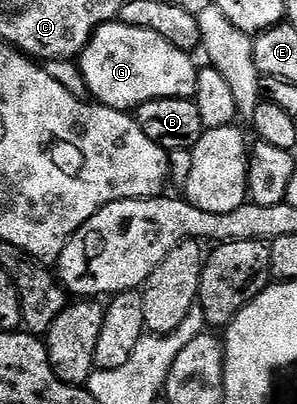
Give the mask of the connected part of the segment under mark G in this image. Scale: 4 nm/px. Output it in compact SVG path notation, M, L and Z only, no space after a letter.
M109 22L97 28L88 39L87 46L78 57L78 63L95 103L128 112L148 100L175 96L195 97L198 64L192 59L189 53L170 46L162 34L154 34L154 30Z

